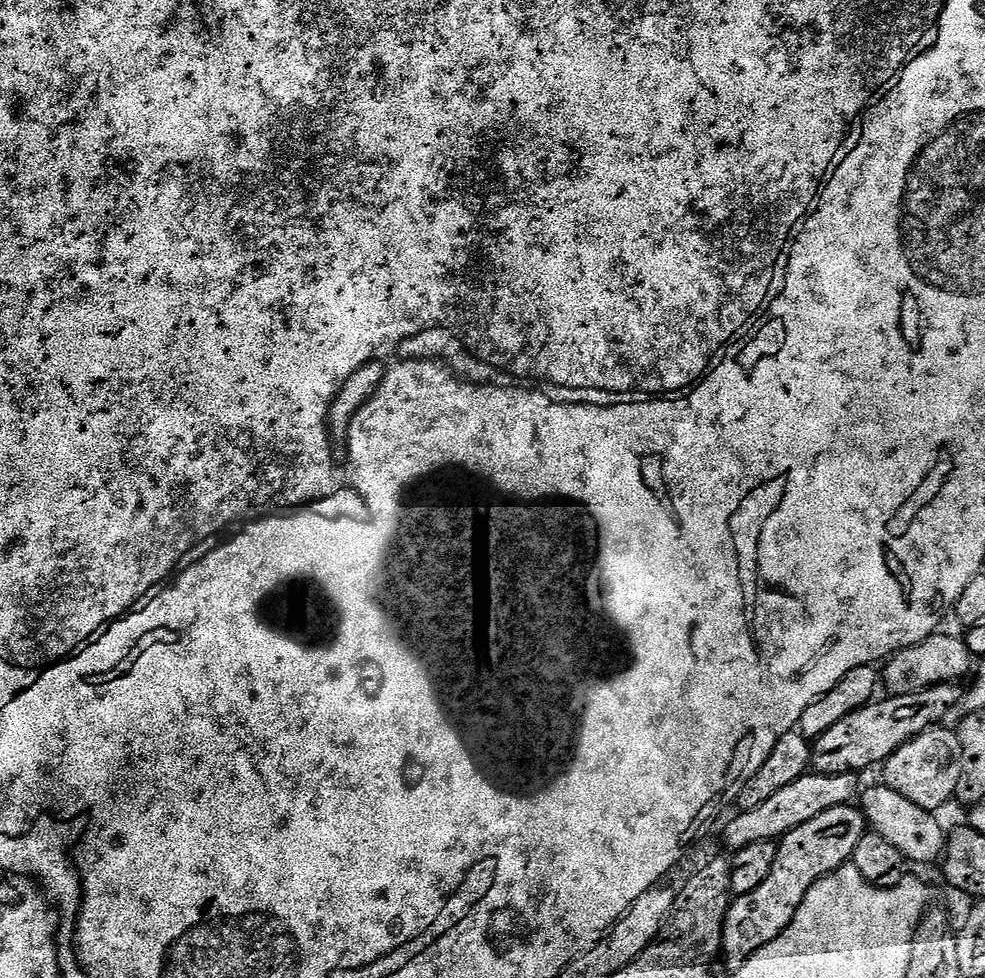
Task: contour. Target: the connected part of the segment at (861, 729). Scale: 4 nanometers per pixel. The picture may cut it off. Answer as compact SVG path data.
M955 683L935 684L910 694L894 696L885 695L877 698L871 704L862 706L862 710L854 710L854 714L846 714L840 722L830 726L828 730L816 740L811 741L812 763L815 771L827 776L838 774L860 774L863 768L883 765L885 760L894 754L906 742L910 742L927 728L937 727L948 716L951 708L959 705L962 695L961 689L956 689Z

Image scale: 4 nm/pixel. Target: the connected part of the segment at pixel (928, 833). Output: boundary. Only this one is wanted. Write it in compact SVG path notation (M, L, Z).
M876 782L859 797L858 804L864 813L867 827L873 832L882 834L886 842L890 842L898 850L902 850L905 861L924 864L927 860L939 861L944 855L946 843L945 829L940 829L937 817L931 812L922 810L922 806L914 806L910 798L902 798L898 790L890 790L883 782Z

